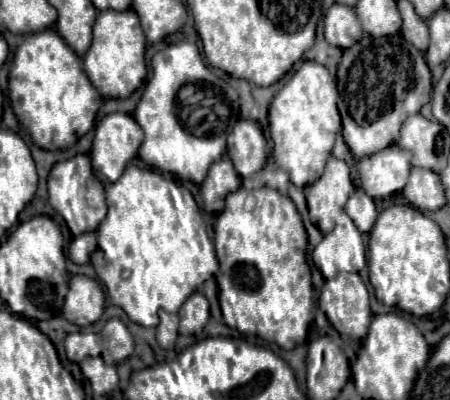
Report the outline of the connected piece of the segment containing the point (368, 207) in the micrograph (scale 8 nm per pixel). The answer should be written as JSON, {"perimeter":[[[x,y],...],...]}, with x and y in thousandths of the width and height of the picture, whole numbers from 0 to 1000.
{"perimeter":[[[800,470],[769,505],[769,530],[782,545],[782,555],[796,565],[800,580],[822,580],[840,540],[831,500],[818,495],[818,485],[809,485],[809,475]]]}

